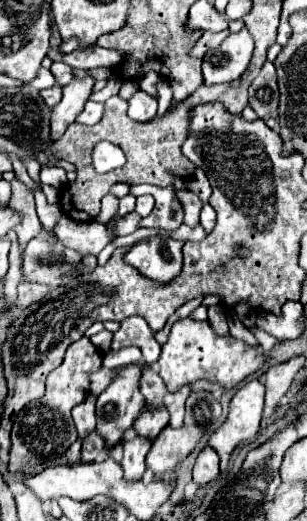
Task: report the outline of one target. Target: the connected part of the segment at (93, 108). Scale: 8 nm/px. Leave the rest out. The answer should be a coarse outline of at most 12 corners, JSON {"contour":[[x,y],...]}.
{"contour":[[87,101],[75,119],[95,125],[103,115],[104,104]]}

